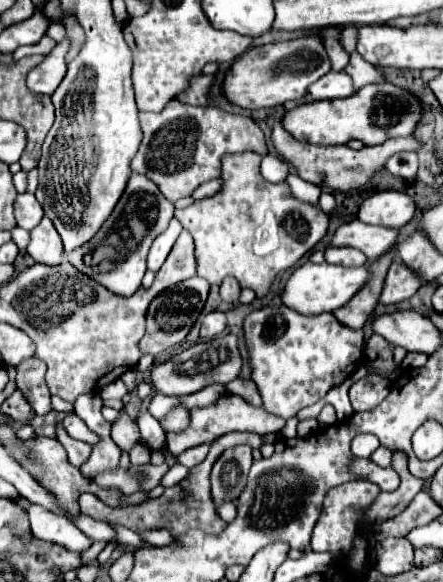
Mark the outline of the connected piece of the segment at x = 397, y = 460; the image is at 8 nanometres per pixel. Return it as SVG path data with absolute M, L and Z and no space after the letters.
M394 453L392 467L398 469L398 475L402 479L400 487L396 491L392 491L392 493L378 495L378 499L368 509L368 525L370 527L376 527L382 521L400 515L410 505L410 501L416 497L416 493L422 491L424 481L410 475L410 471L406 467L406 455L404 453Z

